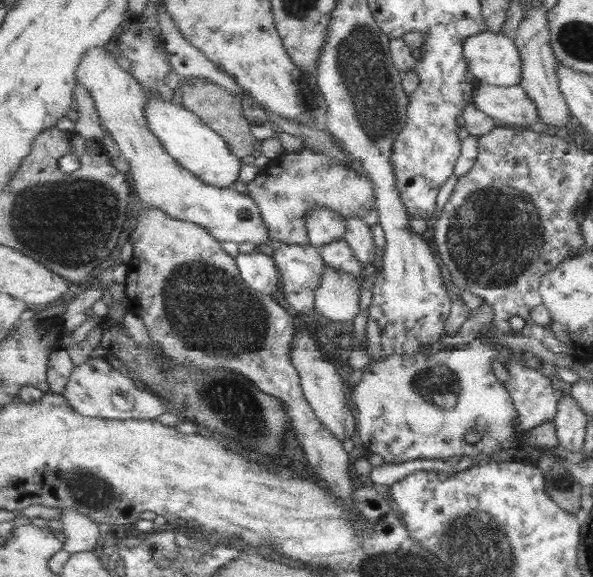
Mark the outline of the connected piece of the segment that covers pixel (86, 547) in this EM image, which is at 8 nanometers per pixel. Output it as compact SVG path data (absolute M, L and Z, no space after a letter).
M75 509L62 510L64 530L68 535L66 551L75 554L95 550L99 541L102 541L100 523L89 515L84 515L81 511L76 511Z

